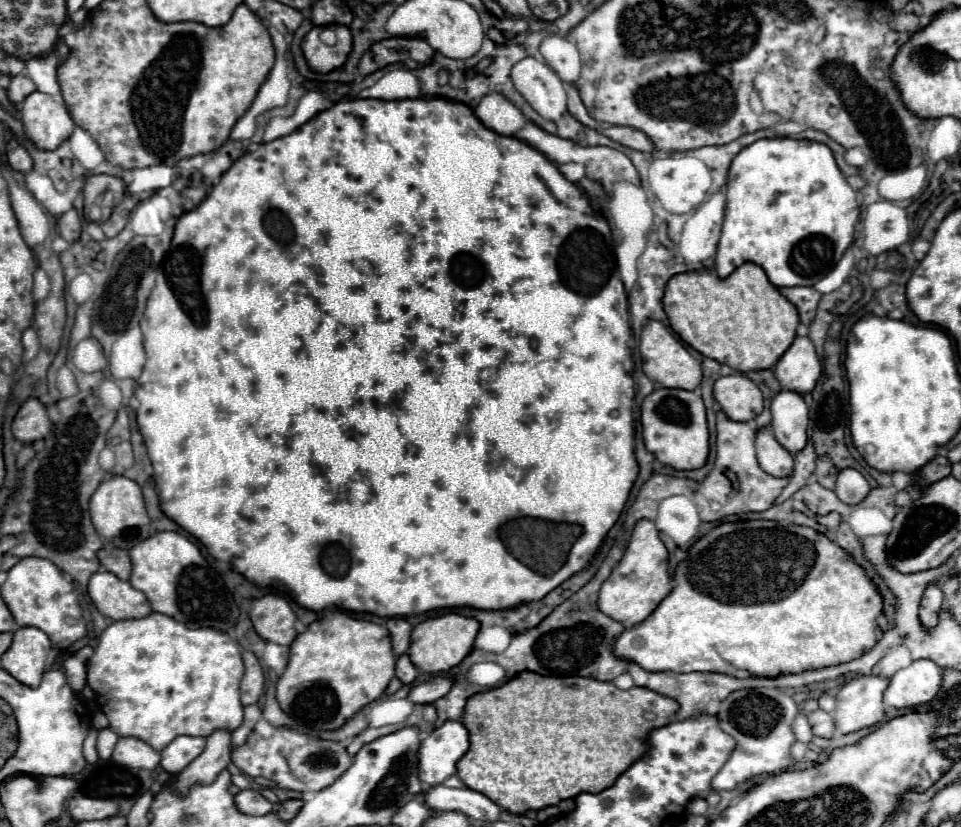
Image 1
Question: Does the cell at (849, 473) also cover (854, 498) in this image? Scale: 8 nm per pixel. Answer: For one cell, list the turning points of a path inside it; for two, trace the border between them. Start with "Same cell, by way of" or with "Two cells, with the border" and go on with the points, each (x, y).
Same cell, by way of (858, 487)

